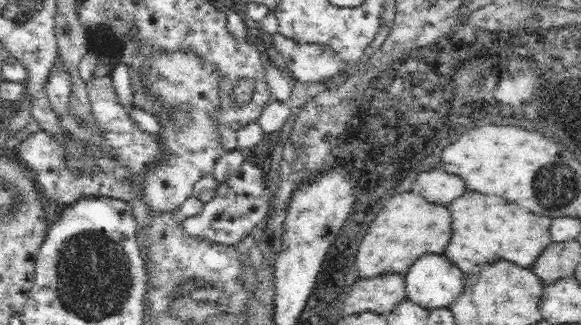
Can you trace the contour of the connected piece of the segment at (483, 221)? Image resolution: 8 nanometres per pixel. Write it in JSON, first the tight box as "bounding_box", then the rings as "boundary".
{"bounding_box":[443,192,549,274],"boundary":[[[465,192],[453,204],[448,204],[450,213],[451,236],[443,256],[467,274],[479,272],[487,262],[509,260],[521,268],[529,268],[539,252],[547,248],[549,240],[549,218],[539,218],[531,212],[521,210],[515,204],[505,204],[495,196],[479,196],[475,192]]]}

